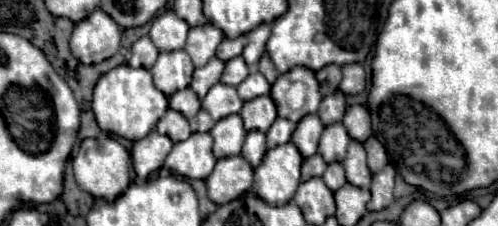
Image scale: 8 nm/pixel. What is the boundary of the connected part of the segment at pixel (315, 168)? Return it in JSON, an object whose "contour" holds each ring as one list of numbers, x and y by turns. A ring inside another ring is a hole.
{"contour":[[315,153,313,157,307,157,307,159,303,161,301,181,307,181,307,179,311,179,311,177,321,177,321,175,325,173,325,169,327,169,325,159,323,159,319,153]]}

